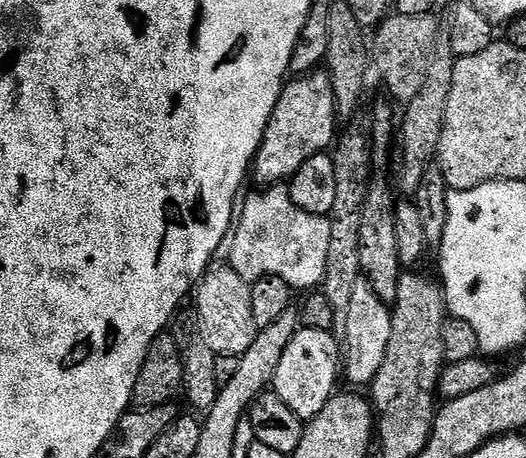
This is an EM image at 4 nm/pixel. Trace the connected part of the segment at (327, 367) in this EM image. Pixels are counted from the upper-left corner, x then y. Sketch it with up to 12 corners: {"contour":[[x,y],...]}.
{"contour":[[301,328],[271,387],[302,421],[337,391],[342,348]]}

